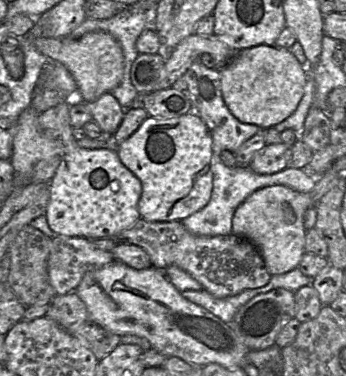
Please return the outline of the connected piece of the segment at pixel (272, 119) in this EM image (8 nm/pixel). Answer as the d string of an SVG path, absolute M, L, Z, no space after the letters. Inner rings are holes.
M257 45L235 53L220 71L224 102L241 123L253 124L262 130L274 128L297 109L306 85L306 68L289 49Z

